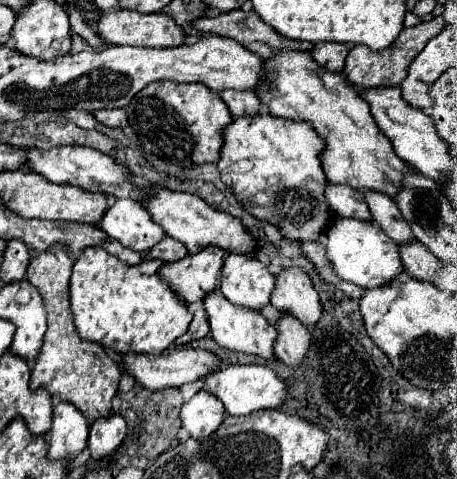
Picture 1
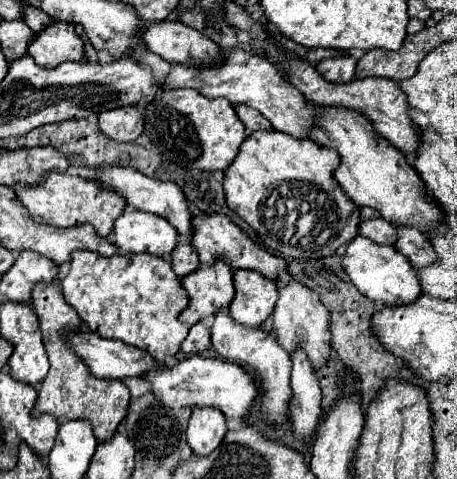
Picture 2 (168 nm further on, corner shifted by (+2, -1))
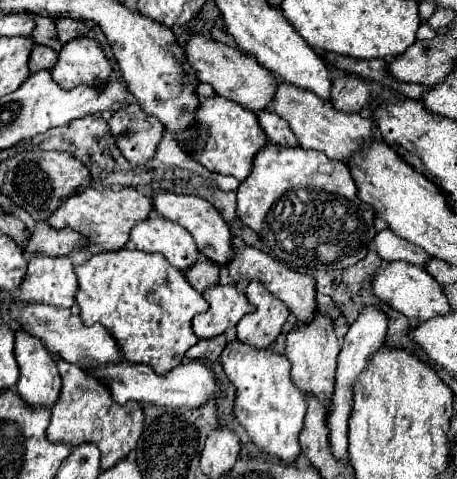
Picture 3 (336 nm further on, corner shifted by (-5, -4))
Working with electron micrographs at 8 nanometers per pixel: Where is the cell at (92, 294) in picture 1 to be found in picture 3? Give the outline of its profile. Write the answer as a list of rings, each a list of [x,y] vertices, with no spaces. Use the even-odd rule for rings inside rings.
[[[116,250],[116,252],[100,252],[90,256],[84,264],[74,268],[80,290],[76,294],[76,304],[80,306],[80,318],[84,324],[92,326],[100,322],[114,340],[120,344],[120,352],[128,362],[144,362],[150,364],[160,376],[176,368],[186,350],[192,348],[198,338],[192,332],[192,318],[196,314],[202,314],[208,310],[208,302],[202,298],[200,292],[196,292],[184,274],[168,264],[168,260],[160,254],[144,254],[140,250]]]

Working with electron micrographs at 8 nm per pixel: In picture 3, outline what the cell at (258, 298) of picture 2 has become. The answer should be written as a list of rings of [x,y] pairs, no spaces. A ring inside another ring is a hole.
[[[254,280],[246,288],[246,298],[254,306],[254,312],[244,316],[236,326],[238,338],[256,350],[270,348],[288,320],[288,308],[276,296],[272,296],[262,282]]]

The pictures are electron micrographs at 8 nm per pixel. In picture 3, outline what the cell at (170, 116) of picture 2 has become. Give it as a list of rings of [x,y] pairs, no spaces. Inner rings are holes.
[[[220,96],[204,98],[196,110],[196,144],[192,146],[192,152],[196,162],[200,162],[210,172],[228,174],[240,182],[246,180],[252,172],[254,156],[266,146],[266,142],[268,136],[260,128],[258,116],[234,100],[224,100]]]

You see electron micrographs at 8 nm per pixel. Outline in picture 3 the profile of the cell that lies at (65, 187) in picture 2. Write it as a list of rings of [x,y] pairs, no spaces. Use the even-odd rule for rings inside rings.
[[[86,188],[74,196],[70,196],[50,218],[48,224],[54,230],[62,228],[72,228],[80,236],[86,238],[90,246],[96,246],[96,252],[106,252],[106,250],[120,250],[126,246],[130,238],[130,230],[140,222],[146,220],[152,212],[152,200],[136,190],[136,188],[122,188],[118,192],[108,190],[108,192],[98,192],[96,188]]]

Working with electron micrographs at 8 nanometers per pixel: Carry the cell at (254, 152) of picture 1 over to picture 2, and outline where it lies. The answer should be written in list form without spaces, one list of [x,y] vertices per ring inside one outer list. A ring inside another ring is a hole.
[[[235,105],[235,113],[245,125],[247,131],[255,131],[245,137],[245,141],[239,147],[237,157],[233,163],[225,169],[225,197],[231,211],[235,211],[239,217],[243,217],[261,237],[261,241],[279,251],[283,257],[297,257],[297,259],[321,259],[327,255],[333,255],[339,247],[347,245],[349,239],[357,235],[357,227],[347,227],[351,213],[355,213],[357,205],[345,197],[343,189],[335,181],[333,173],[339,165],[339,155],[335,149],[321,147],[313,143],[311,139],[297,141],[297,137],[289,137],[287,133],[281,133],[277,129],[269,129],[271,123],[251,109],[249,105]]]

